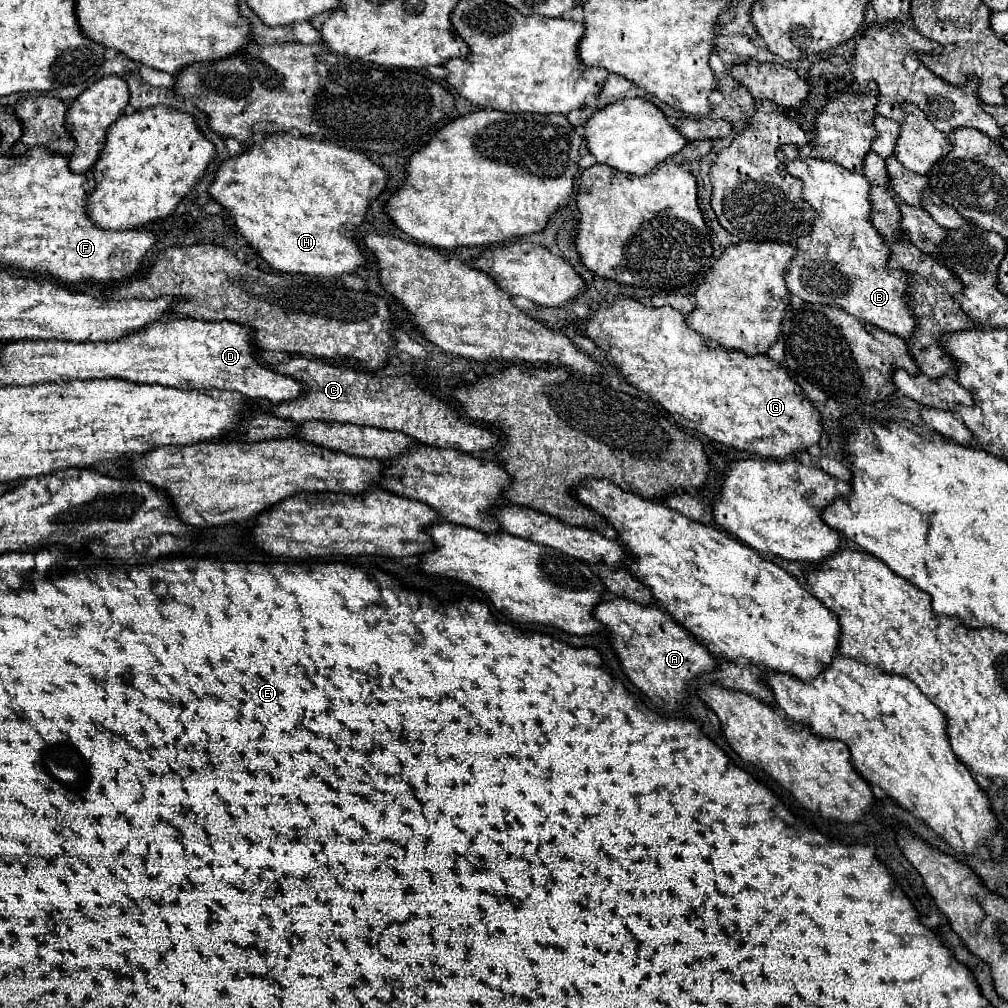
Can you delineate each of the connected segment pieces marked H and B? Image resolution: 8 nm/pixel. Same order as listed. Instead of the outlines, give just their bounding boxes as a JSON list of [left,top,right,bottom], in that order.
[[208,133,388,279],[784,157,912,339]]

